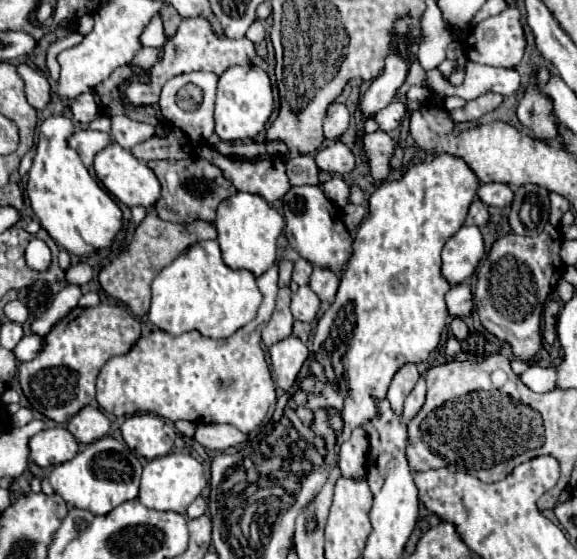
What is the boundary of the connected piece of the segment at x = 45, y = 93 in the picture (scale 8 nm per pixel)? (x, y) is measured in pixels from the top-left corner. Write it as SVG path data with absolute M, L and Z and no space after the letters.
M19 64L17 66L17 74L21 76L21 80L25 82L25 96L27 102L41 110L47 106L47 102L51 100L51 86L47 82L47 78L43 78L41 74L37 74L35 70L31 70L27 64Z

